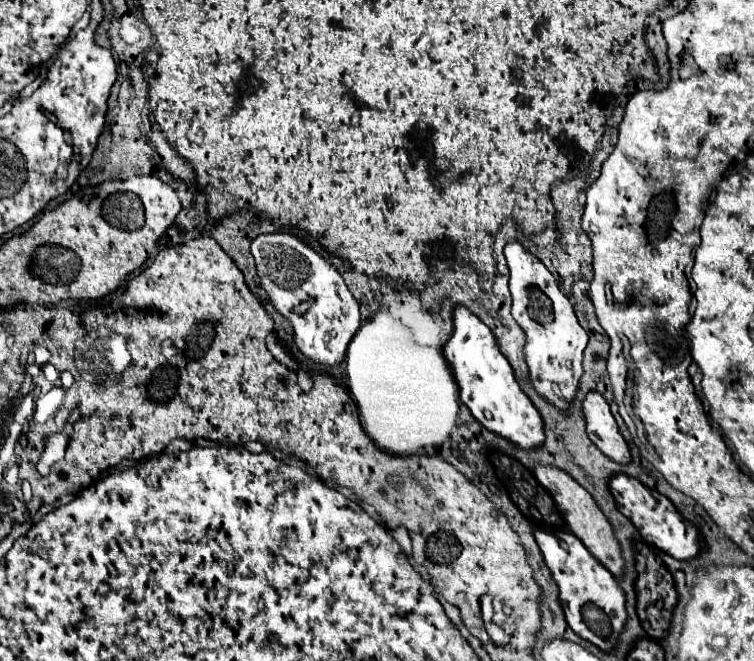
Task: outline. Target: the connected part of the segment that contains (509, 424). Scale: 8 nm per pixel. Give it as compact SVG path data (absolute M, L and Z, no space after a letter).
M457 306L453 312L455 332L445 344L445 358L449 360L461 388L461 402L471 410L475 420L487 430L513 442L523 450L535 450L545 444L543 420L533 402L525 396L515 380L513 368L499 352L491 330L473 316L467 308Z

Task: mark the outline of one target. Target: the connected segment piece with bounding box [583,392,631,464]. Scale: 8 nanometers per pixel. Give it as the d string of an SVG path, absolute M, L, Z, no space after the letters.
M589 392L583 404L583 414L587 422L587 434L591 442L613 462L629 464L631 452L625 438L619 432L619 426L609 410L607 400L599 392Z

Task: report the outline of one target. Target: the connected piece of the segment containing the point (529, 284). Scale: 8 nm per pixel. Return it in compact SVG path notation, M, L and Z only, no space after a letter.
M509 242L505 246L505 258L507 258L507 266L509 266L509 288L511 288L511 296L513 296L513 318L525 332L523 354L525 354L525 362L529 368L531 384L541 398L545 398L549 404L559 408L561 414L567 414L569 406L575 398L575 392L579 388L581 374L583 374L581 362L583 362L583 350L587 346L587 332L579 326L573 306L571 306L569 298L559 290L555 276L533 254L529 254L521 244Z

